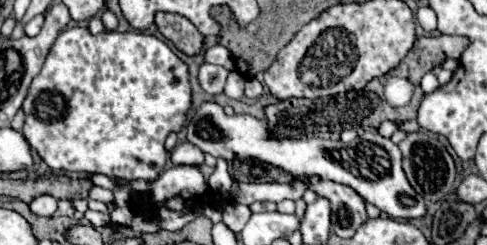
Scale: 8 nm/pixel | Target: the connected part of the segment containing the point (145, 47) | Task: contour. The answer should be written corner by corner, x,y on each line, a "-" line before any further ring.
68,26
54,40
42,72
28,88
28,96
22,104
26,114
22,134
52,170
104,174
116,184
116,206
130,206
130,188
124,182
130,178
154,180
160,176
168,160
164,140
170,132
178,132
184,126
190,94
186,62
180,60
164,40
142,32
122,34
104,30
92,34
86,26

